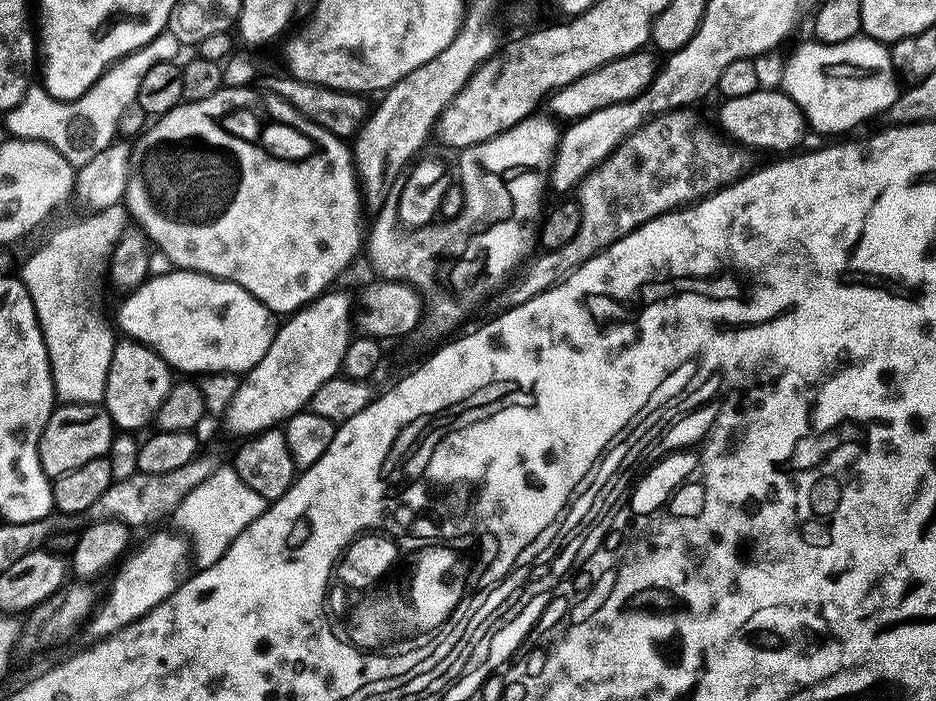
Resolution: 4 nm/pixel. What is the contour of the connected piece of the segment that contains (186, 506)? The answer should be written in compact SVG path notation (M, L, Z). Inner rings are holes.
M224 466L217 467L216 471L208 474L201 485L196 485L184 498L181 504L176 508L174 521L181 533L186 537L187 547L190 549L190 556L196 559L195 567L197 569L208 568L254 522L264 513L266 502L262 494L250 490L242 478L238 478L235 467Z

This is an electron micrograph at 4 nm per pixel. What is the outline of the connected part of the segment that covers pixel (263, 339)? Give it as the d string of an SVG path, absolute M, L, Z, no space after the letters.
M179 271L168 272L165 276L153 275L151 278L145 280L135 292L129 292L123 297L124 305L120 308L120 328L124 332L121 333L125 337L138 340L142 344L147 344L148 347L155 350L167 362L169 368L175 370L177 373L184 372L180 374L192 374L188 372L196 372L195 374L203 374L205 372L235 372L237 374L245 374L251 371L254 365L270 349L271 340L276 336L277 325L272 325L274 314L258 298L254 298L245 288L238 286L232 280L218 280L215 276L204 276L201 272Z

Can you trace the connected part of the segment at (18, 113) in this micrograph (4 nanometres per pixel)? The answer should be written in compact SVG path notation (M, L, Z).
M165 30L137 52L117 60L77 100L55 100L43 86L29 86L23 98L8 109L3 117L8 127L7 135L17 140L46 142L54 146L54 150L58 150L58 154L62 154L62 158L69 160L73 166L90 162L94 154L106 150L106 146L117 139L118 118L122 118L122 110L126 110L126 106L136 103L138 86L142 86L146 70L158 62L175 61L179 52L182 52L182 45L178 38Z

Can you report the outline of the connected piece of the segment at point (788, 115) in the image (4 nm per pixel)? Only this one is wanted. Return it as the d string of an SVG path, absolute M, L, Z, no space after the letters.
M757 90L750 94L742 94L742 98L723 101L720 118L727 135L745 147L766 148L770 152L780 152L776 154L788 154L799 149L796 147L803 142L804 135L809 135L810 132L810 125L804 117L804 112L793 102L787 92L764 91Z

